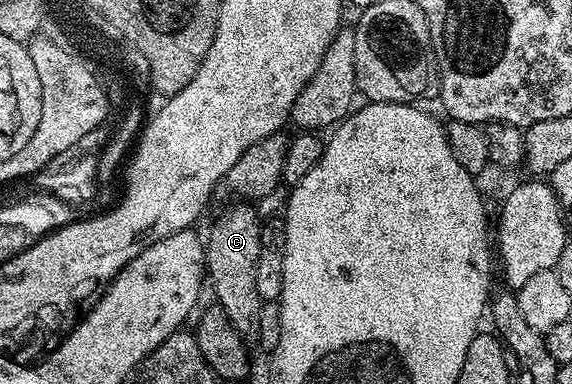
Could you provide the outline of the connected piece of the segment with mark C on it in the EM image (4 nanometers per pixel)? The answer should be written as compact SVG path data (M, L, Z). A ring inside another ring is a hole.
M241 201L238 207L229 207L213 223L205 243L205 270L208 282L213 282L216 306L222 307L231 317L231 323L241 335L256 336L262 300L255 287L255 269L259 265L262 216L257 216L256 206Z

